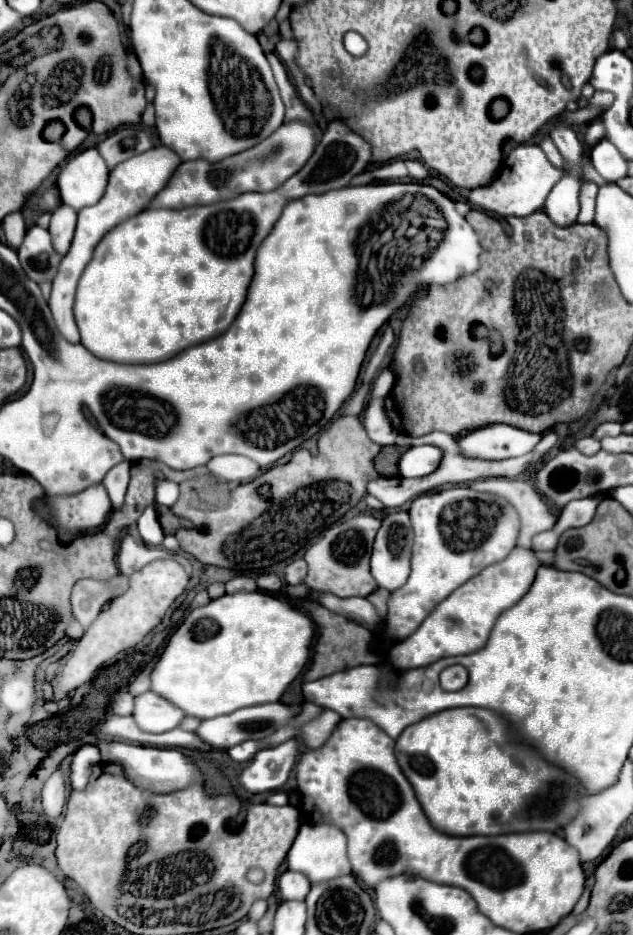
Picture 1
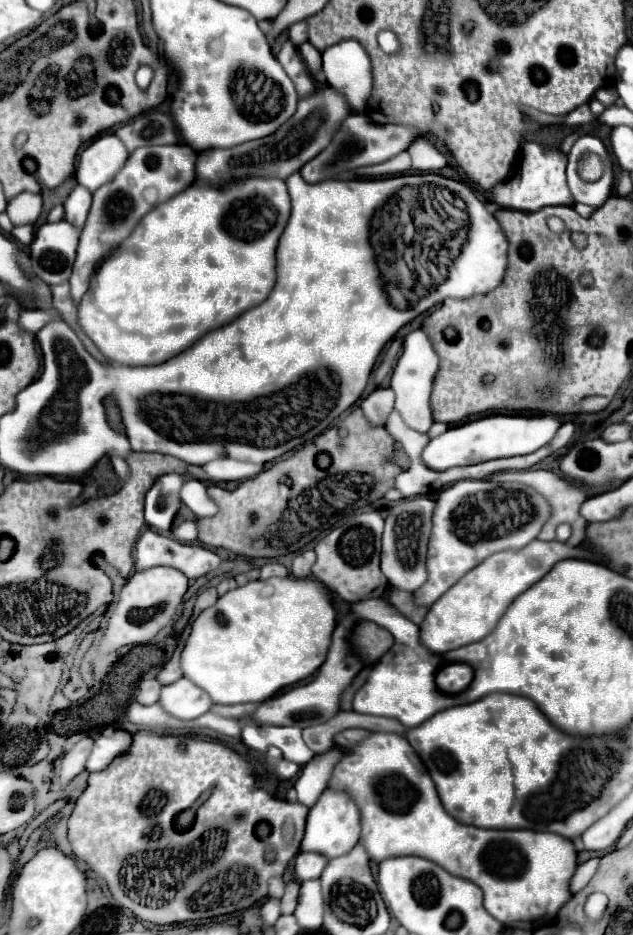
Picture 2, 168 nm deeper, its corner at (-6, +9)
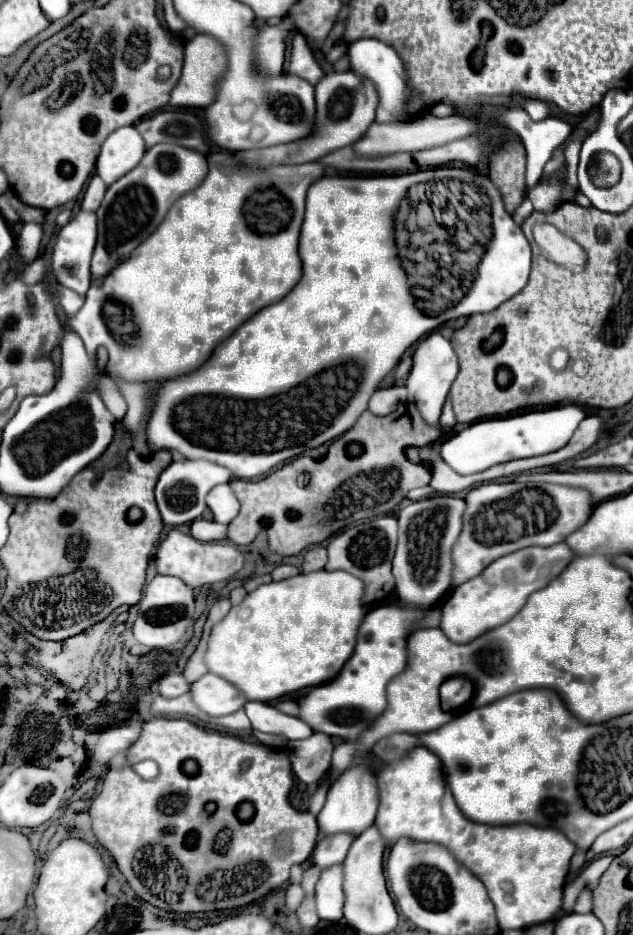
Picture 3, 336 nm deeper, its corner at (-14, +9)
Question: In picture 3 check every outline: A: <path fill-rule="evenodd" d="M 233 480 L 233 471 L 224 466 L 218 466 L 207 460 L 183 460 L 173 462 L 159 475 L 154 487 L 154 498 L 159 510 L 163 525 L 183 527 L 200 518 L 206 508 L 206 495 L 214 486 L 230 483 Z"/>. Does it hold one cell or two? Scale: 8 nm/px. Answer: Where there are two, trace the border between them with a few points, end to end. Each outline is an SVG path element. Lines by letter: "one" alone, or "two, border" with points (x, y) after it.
A: one

